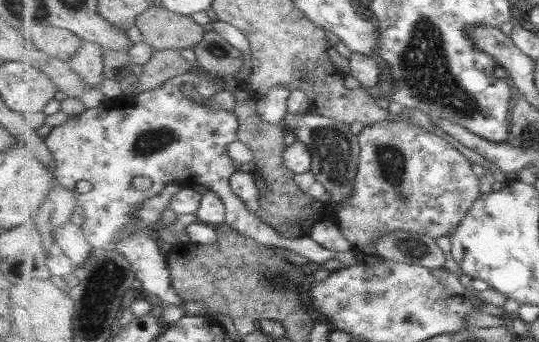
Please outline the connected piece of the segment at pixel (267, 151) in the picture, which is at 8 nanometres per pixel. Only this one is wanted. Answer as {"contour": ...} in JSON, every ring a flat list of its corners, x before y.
{"contour":[[236,91,236,106,233,112,237,114,240,121,237,139,245,144,253,152,256,159,255,168,263,179,265,179,267,194,259,194,259,211,256,213,264,223,271,225,281,235,290,239,300,239,308,236,319,221,322,221,329,215,328,204,303,192,295,182,295,173,285,164,283,155,288,148,284,143,284,125,272,125,266,121,257,110,258,99,252,98,246,91]]}

